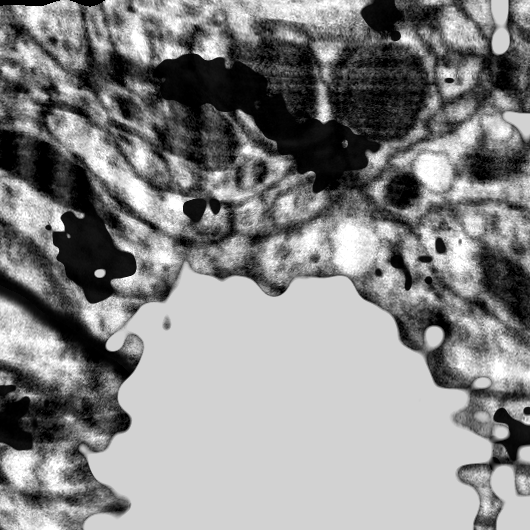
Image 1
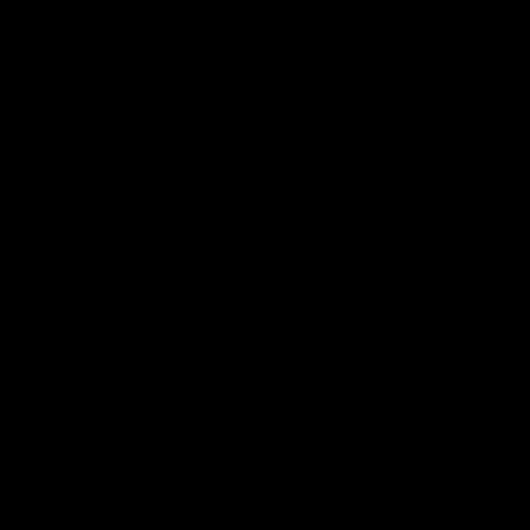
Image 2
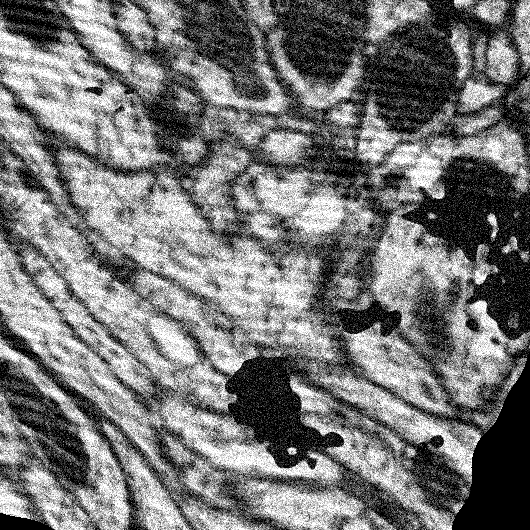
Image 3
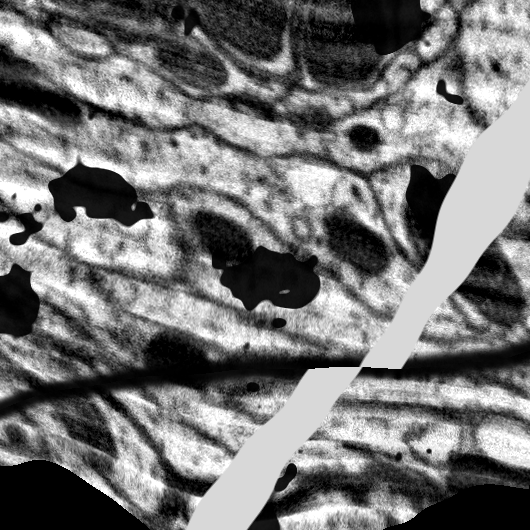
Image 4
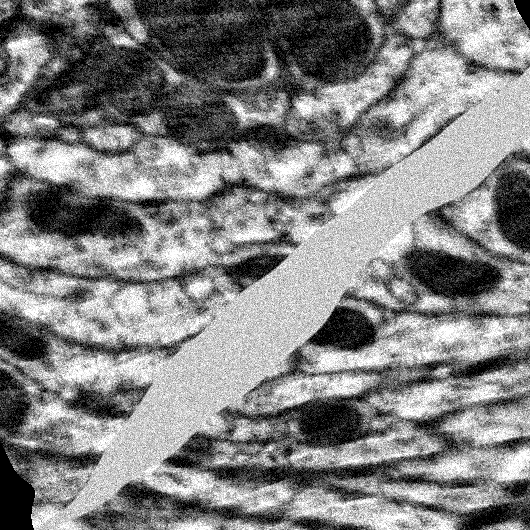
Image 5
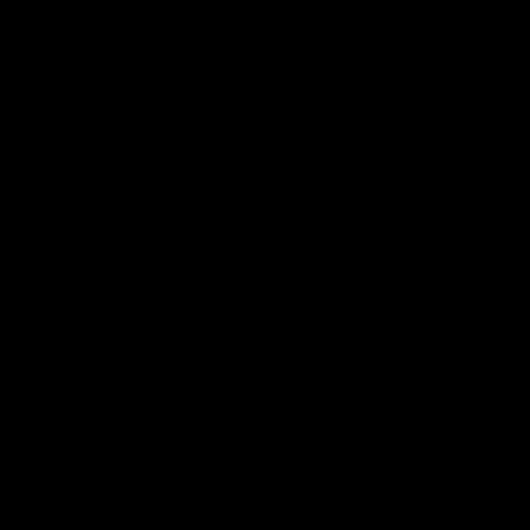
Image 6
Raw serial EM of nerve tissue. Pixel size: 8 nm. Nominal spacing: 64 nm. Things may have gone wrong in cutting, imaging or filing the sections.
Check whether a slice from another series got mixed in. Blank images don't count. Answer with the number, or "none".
none

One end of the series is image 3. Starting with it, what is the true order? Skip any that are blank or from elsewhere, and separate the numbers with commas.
3, 1, 4, 5

